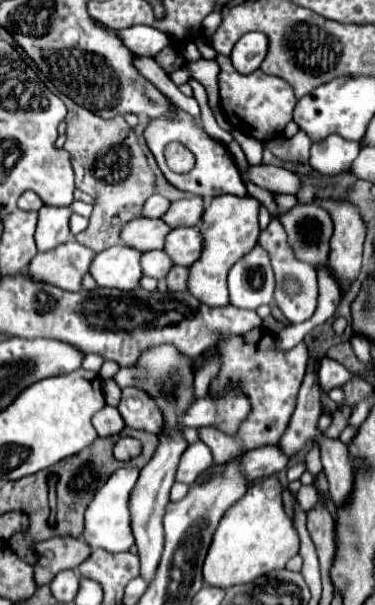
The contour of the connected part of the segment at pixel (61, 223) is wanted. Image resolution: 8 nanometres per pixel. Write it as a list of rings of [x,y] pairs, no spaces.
[[[43,206],[39,210],[39,224],[35,232],[37,250],[53,250],[59,244],[65,244],[69,240],[69,218],[73,214],[71,206]]]

